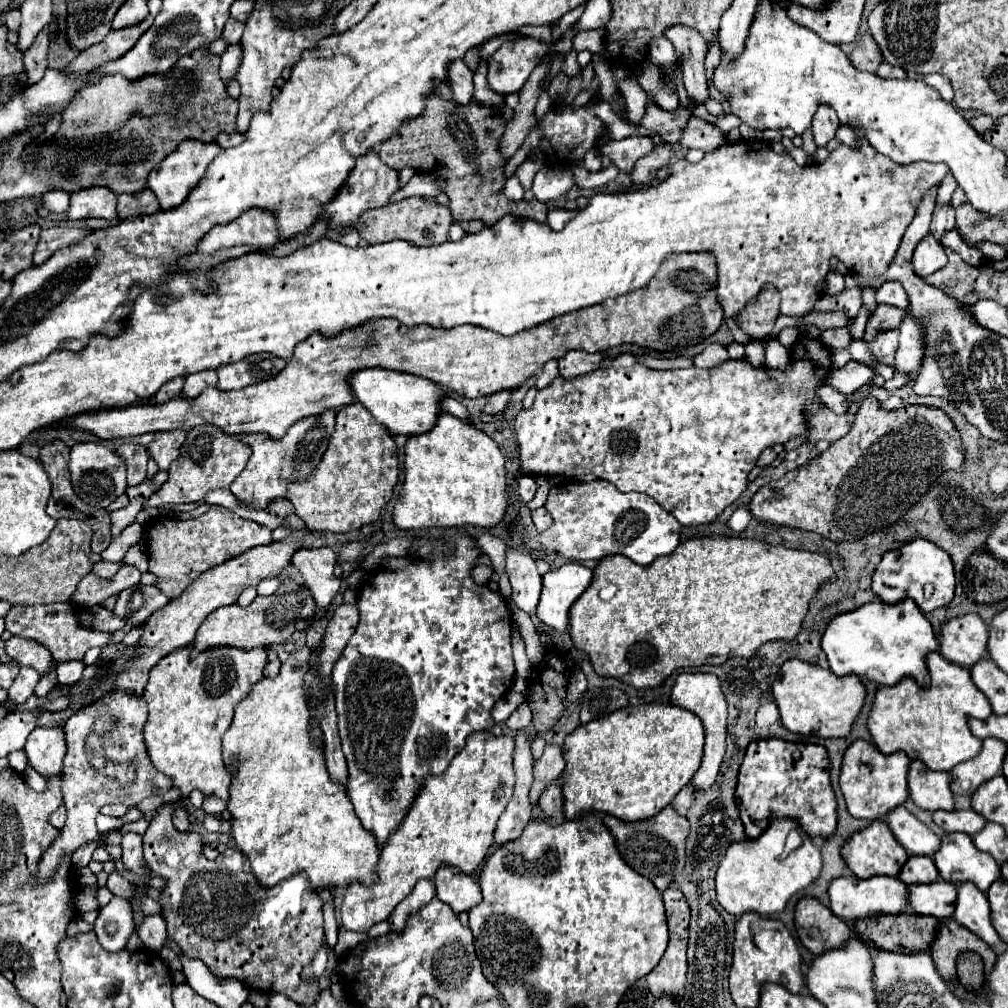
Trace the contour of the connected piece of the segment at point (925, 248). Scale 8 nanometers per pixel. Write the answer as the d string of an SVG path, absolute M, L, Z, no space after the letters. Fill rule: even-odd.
M928 234L914 250L914 258L912 258L912 266L914 272L920 278L926 278L930 274L934 274L936 270L940 270L942 266L946 266L948 258L944 254L944 246L932 236Z

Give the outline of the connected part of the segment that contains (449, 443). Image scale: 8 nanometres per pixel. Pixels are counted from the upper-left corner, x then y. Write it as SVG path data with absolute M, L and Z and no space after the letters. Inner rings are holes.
M446 412L438 416L438 424L432 432L412 436L404 448L404 472L406 480L400 492L400 498L394 506L394 524L400 530L428 530L428 528L452 528L452 526L480 526L492 528L502 522L504 512L508 508L506 496L506 472L504 472L504 456L496 442L474 428L472 424L454 418Z

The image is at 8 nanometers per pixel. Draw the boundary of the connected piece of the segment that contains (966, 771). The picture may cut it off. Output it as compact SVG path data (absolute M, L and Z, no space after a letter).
M988 738L982 744L982 750L976 758L968 762L960 762L954 766L950 774L950 788L954 794L970 796L982 782L994 778L1002 770L1002 762L1006 756L1006 744L998 738Z

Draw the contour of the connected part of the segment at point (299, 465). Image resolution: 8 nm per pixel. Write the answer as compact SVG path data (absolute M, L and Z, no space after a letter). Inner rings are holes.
M328 410L320 416L310 416L304 420L298 420L294 426L288 428L288 434L282 440L272 440L266 434L246 434L242 440L252 448L252 456L246 464L246 468L240 472L236 482L232 482L230 492L242 504L250 508L264 508L270 506L272 500L286 498L288 496L288 484L300 482L308 478L316 470L316 466L322 462L322 456L326 452L328 440L334 430L334 412Z

